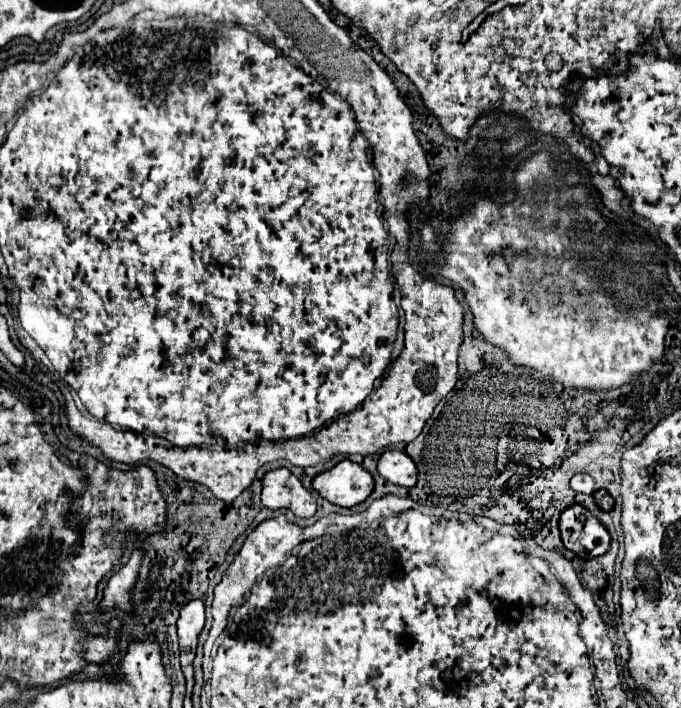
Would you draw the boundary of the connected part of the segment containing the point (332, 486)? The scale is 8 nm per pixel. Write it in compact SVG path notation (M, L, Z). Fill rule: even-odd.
M342 460L318 474L312 480L312 486L322 498L346 508L364 502L374 488L372 476L360 464L350 460Z

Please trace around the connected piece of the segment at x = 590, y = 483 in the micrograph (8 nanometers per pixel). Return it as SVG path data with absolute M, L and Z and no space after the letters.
M576 474L570 480L570 488L574 492L582 492L582 494L592 494L594 492L594 480L588 474Z

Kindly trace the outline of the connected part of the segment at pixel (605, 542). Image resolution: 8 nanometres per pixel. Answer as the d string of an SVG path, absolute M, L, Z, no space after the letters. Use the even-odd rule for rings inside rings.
M582 504L564 510L560 516L560 534L564 546L580 558L596 558L610 548L608 530Z

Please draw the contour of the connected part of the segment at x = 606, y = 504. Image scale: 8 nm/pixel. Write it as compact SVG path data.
M596 490L594 492L594 498L596 498L596 504L602 508L602 510L612 510L614 508L614 498L606 492L606 490Z

